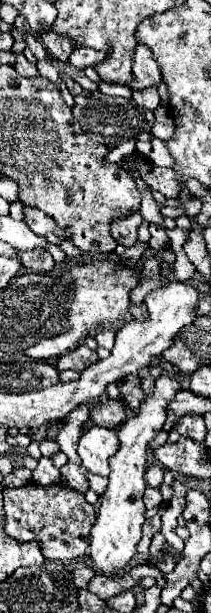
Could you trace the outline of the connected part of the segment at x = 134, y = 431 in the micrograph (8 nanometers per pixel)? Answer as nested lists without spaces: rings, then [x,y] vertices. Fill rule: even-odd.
[[[160,376],[156,380],[156,390],[152,396],[146,396],[142,402],[140,414],[130,416],[120,428],[120,450],[110,458],[110,484],[102,496],[102,504],[98,510],[96,524],[92,526],[92,538],[90,538],[90,558],[92,564],[98,568],[104,576],[118,576],[124,572],[124,568],[130,564],[132,556],[136,554],[136,546],[142,538],[142,524],[144,524],[144,502],[142,494],[146,490],[146,448],[150,440],[160,432],[166,420],[166,404],[174,398],[174,394],[180,390],[180,380],[174,376]]]

